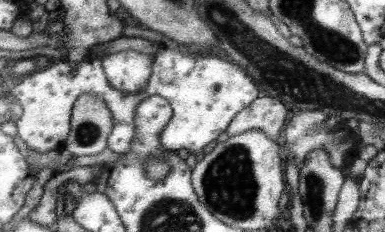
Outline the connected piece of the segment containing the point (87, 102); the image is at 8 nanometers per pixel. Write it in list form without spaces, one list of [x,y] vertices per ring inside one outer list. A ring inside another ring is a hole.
[[[80,95],[71,115],[71,134],[63,148],[76,157],[97,155],[108,147],[114,126],[114,116],[102,96]]]

